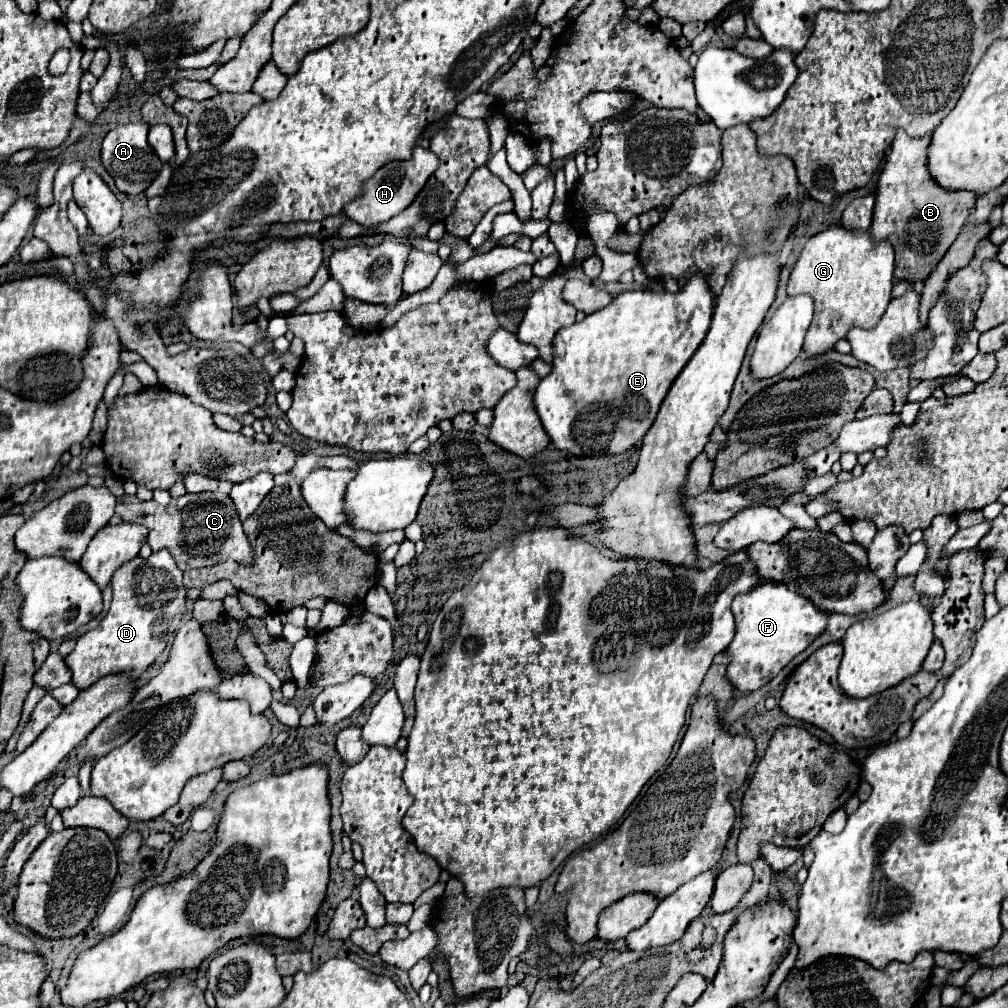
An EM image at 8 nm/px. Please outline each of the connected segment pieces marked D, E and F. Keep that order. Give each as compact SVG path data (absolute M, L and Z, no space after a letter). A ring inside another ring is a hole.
M167 550L153 552L149 558L135 556L123 564L111 578L113 600L101 624L79 636L73 652L65 658L67 668L73 672L73 684L79 690L89 688L99 678L109 674L127 674L131 680L155 662L173 638L185 614L185 586L183 572Z
M697 272L681 284L679 292L627 290L617 294L609 306L561 328L553 340L553 368L535 390L535 410L553 444L575 456L619 454L635 446L651 428L673 380L703 342L711 324L713 300L709 278Z
M763 582L751 588L749 592L737 594L733 598L731 612L735 616L735 638L725 650L725 656L729 660L725 678L741 692L753 692L765 686L773 676L779 674L783 666L787 666L799 652L803 652L827 626L827 614L817 610L811 604L811 600L807 600L805 596L797 596L795 592L787 590L785 584L775 584L775 582Z

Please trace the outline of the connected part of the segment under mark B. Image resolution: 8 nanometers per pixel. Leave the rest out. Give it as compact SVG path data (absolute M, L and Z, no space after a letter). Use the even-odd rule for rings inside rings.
M897 130L879 176L871 224L875 240L889 240L893 248L897 248L895 274L899 280L909 282L923 280L935 270L939 260L955 242L977 200L977 196L969 190L947 190L935 182L927 166L927 148L927 138L911 138L905 130Z

